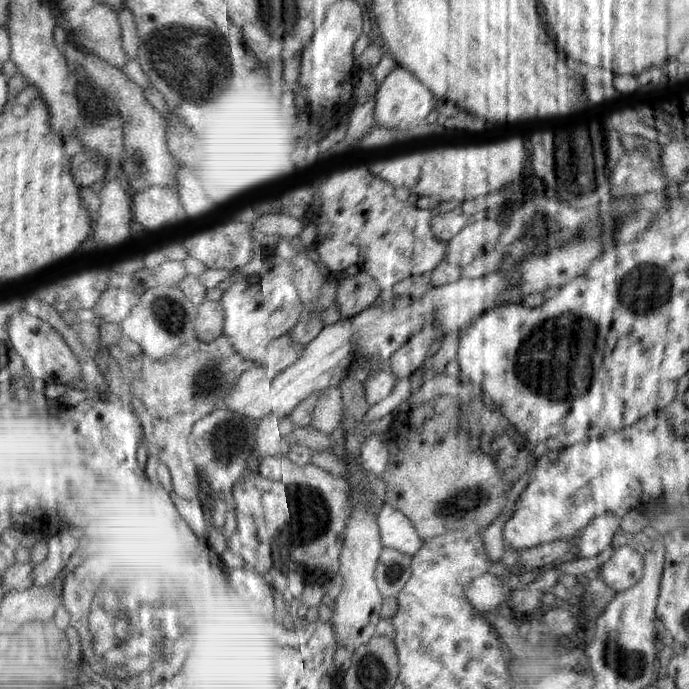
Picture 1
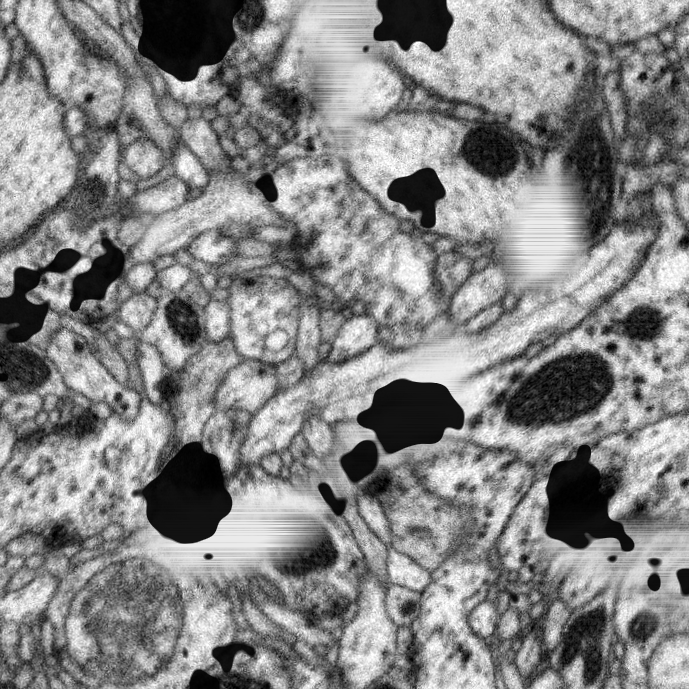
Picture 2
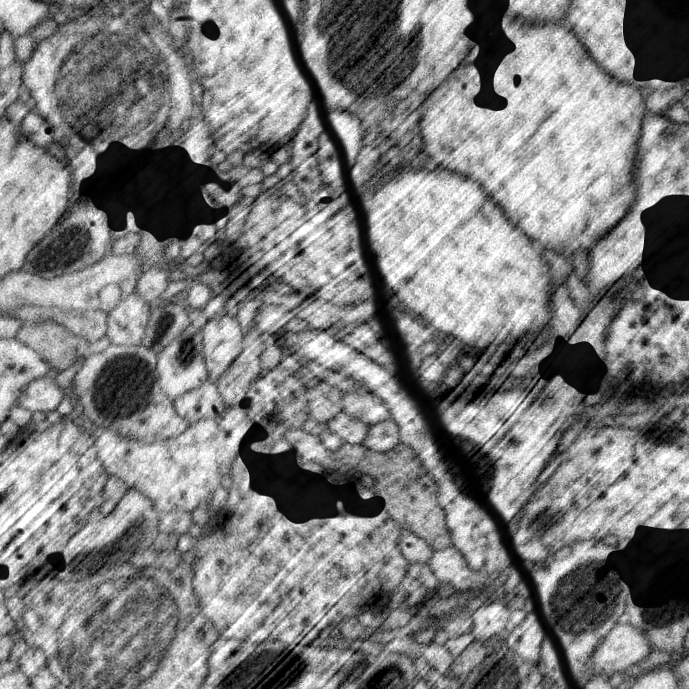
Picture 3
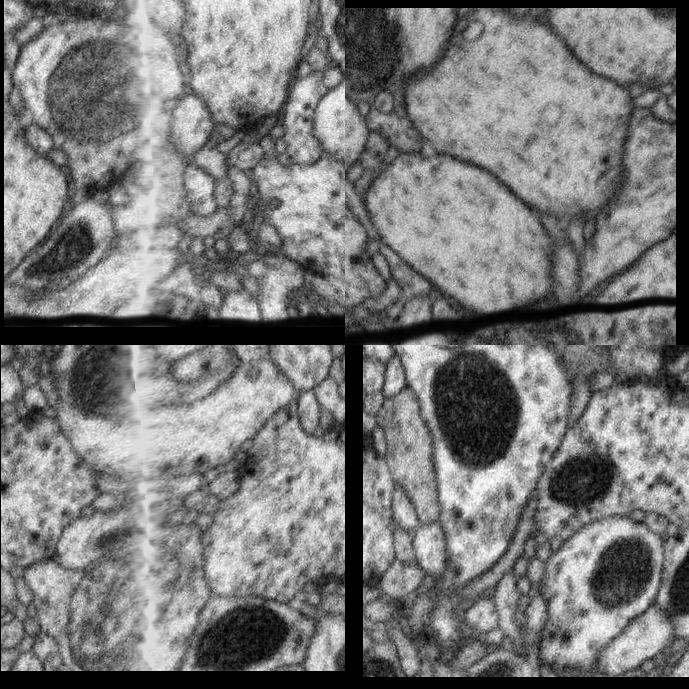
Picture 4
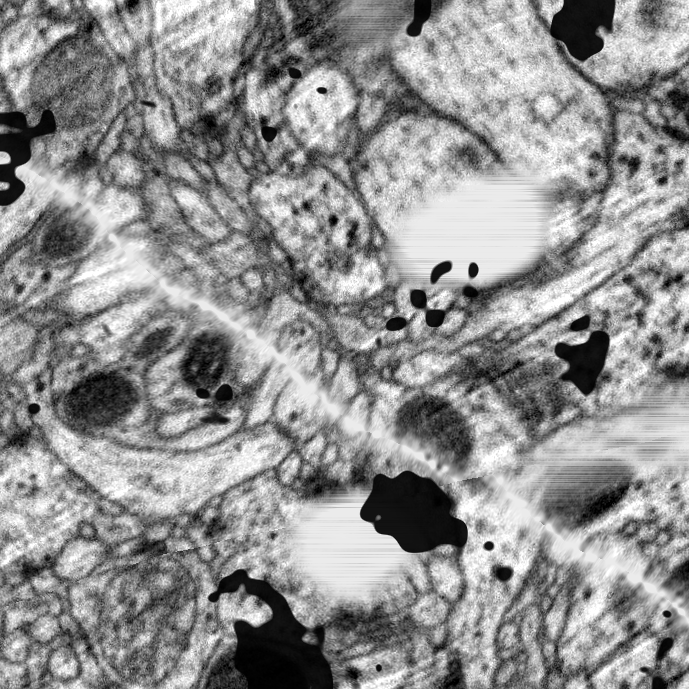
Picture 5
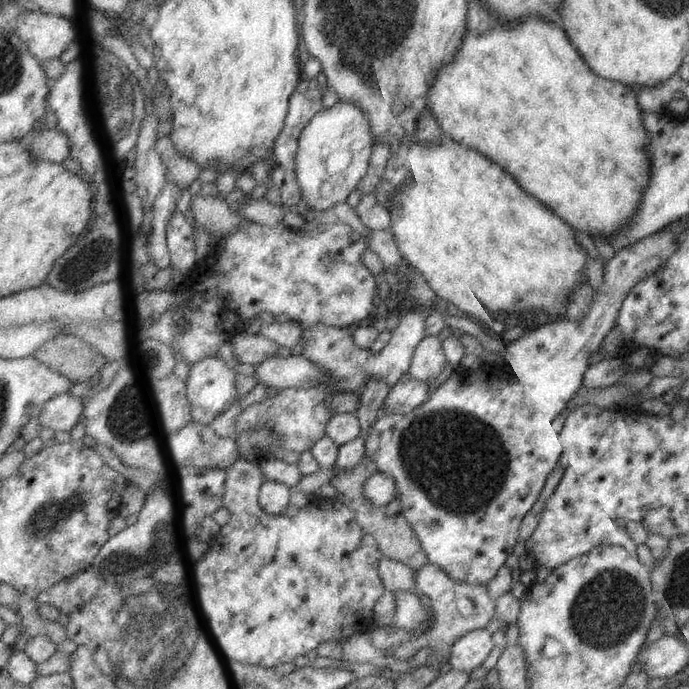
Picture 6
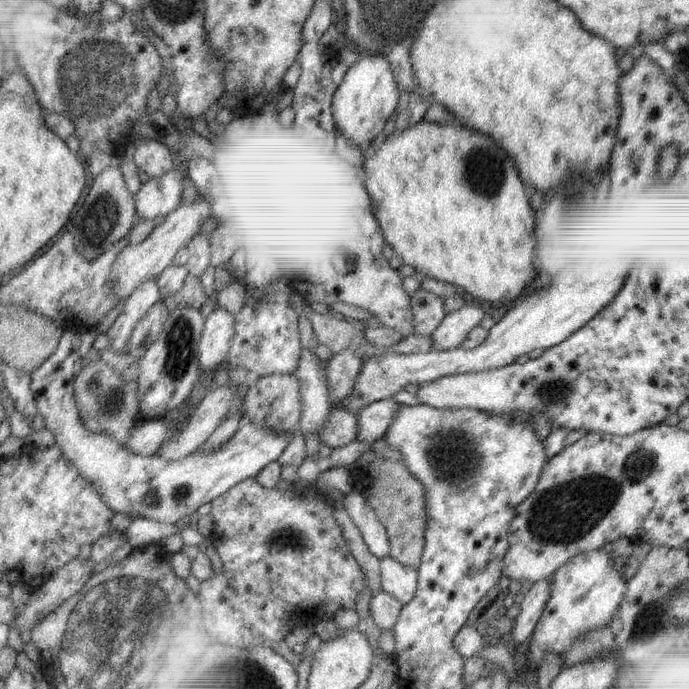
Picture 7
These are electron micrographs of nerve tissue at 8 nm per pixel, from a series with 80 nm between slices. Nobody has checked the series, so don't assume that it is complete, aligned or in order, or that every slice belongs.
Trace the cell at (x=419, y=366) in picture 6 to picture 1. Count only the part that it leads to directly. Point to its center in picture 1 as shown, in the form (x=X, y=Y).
(x=475, y=238)

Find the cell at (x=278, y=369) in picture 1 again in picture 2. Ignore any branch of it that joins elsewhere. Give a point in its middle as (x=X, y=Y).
(x=249, y=387)

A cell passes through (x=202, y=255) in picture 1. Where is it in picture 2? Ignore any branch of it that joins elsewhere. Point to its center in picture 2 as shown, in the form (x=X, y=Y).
(x=211, y=248)

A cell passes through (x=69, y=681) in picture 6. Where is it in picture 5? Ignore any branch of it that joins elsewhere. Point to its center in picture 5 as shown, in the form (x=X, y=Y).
(x=65, y=663)

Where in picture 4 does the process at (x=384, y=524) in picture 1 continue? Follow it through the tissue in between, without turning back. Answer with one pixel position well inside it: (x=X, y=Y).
(x=429, y=548)

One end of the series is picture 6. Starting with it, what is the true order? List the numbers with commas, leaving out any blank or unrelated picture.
6, 3, 4, 5, 7, 2, 1

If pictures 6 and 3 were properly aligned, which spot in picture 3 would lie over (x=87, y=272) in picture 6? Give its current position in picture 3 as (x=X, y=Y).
(x=63, y=262)

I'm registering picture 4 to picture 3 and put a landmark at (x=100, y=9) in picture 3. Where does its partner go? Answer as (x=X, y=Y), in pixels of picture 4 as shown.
(x=87, y=14)

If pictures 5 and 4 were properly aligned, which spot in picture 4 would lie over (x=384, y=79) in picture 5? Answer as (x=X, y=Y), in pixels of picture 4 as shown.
(x=392, y=116)

